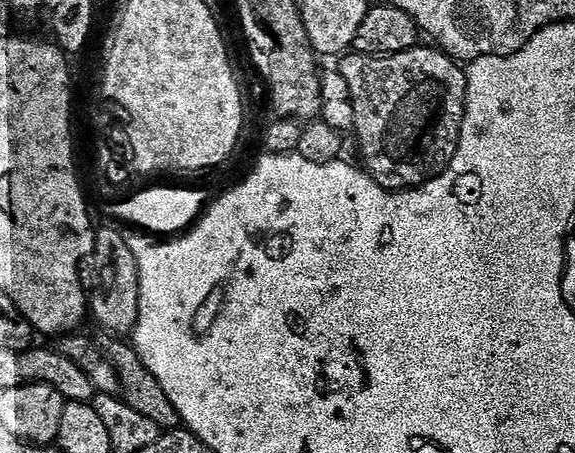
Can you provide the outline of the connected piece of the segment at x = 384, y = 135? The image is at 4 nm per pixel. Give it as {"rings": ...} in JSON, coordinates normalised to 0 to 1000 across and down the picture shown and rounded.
{"rings":[[[727,97],[692,119],[607,115],[591,130],[590,157],[603,177],[616,225],[612,285],[621,291],[621,313],[635,347],[633,373],[670,419],[717,419],[750,400],[781,369],[795,333],[809,263],[810,157],[772,110],[746,102]]]}

